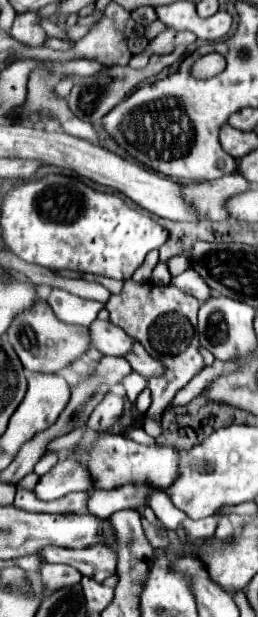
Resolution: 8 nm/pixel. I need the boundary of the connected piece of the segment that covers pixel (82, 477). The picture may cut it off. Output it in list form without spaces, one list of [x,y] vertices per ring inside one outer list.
[[[60,459],[46,475],[40,477],[34,493],[42,501],[54,501],[74,491],[92,489],[92,481],[88,481],[88,473],[76,465],[76,461]]]

